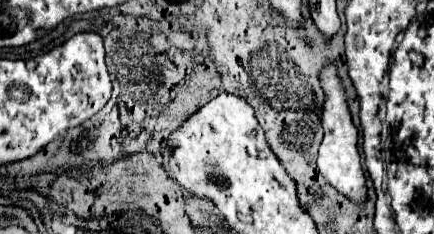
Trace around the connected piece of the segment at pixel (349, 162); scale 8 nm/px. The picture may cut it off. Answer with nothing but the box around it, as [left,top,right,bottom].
[317,65,367,207]

